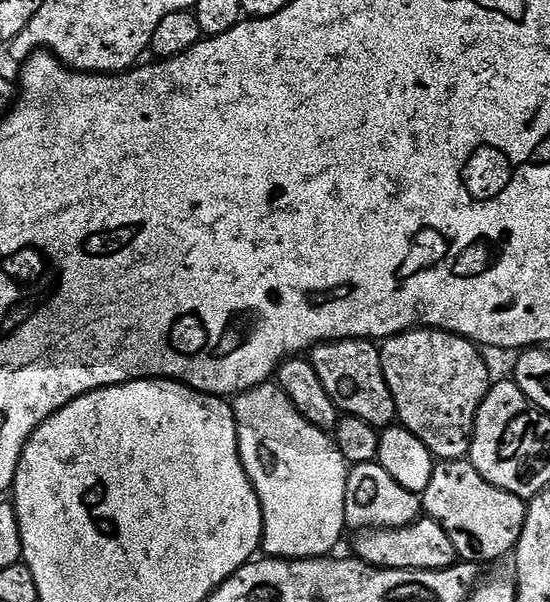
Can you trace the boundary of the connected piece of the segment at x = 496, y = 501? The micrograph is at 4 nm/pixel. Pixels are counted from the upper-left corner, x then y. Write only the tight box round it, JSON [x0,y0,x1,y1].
[420,459,527,566]

